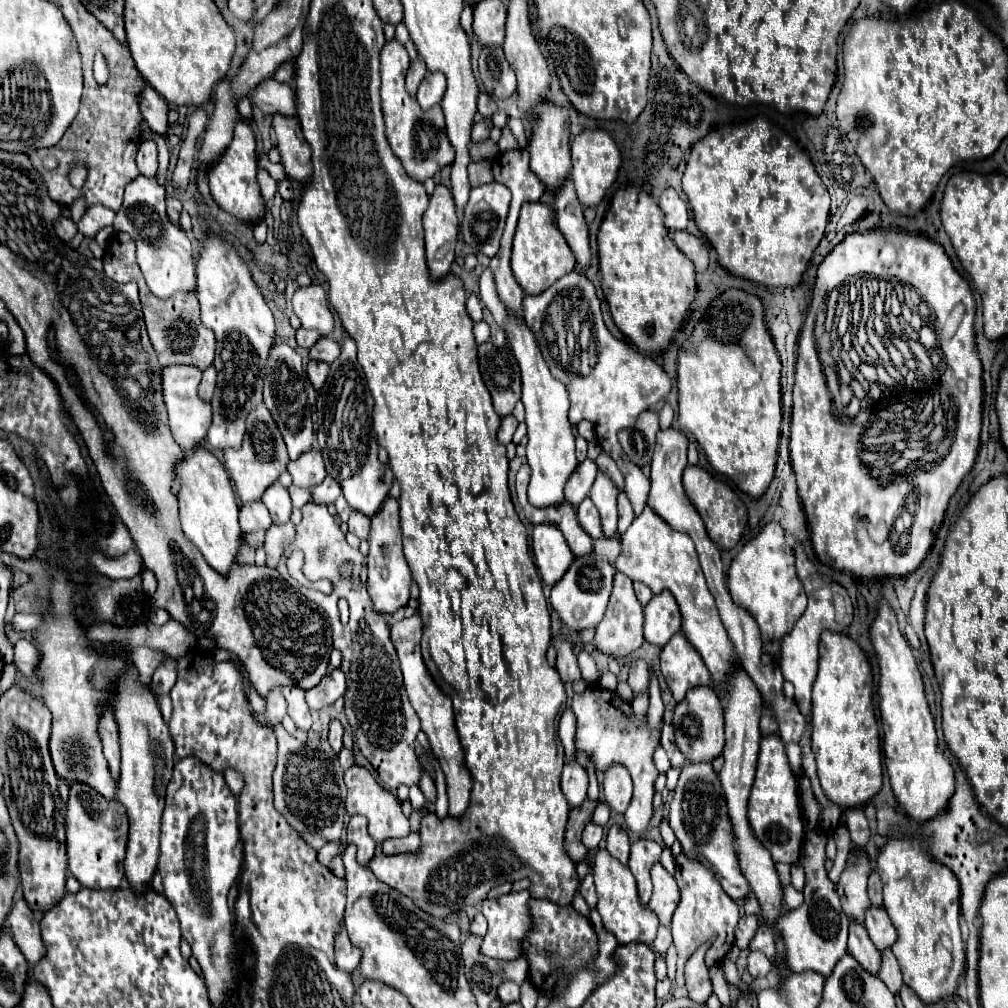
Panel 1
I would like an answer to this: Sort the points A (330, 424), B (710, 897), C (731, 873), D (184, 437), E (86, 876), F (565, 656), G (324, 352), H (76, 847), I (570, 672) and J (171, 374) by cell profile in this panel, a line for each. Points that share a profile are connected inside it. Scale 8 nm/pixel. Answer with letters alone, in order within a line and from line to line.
A
B
C
D J
E H
F I
G

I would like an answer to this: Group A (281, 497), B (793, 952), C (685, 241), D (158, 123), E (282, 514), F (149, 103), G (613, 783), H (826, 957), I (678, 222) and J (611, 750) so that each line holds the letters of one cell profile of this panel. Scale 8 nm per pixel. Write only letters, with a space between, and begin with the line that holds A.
A E
B H
C
D F
G
I
J

